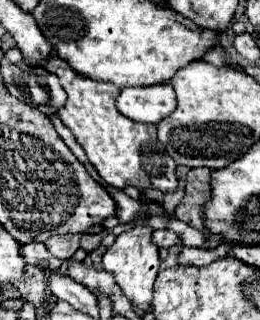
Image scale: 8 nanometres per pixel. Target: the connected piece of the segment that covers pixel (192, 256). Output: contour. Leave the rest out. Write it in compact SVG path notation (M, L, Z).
M221 244L217 248L183 248L179 254L179 264L193 264L193 266L207 266L215 260L221 260L227 256L227 244Z

